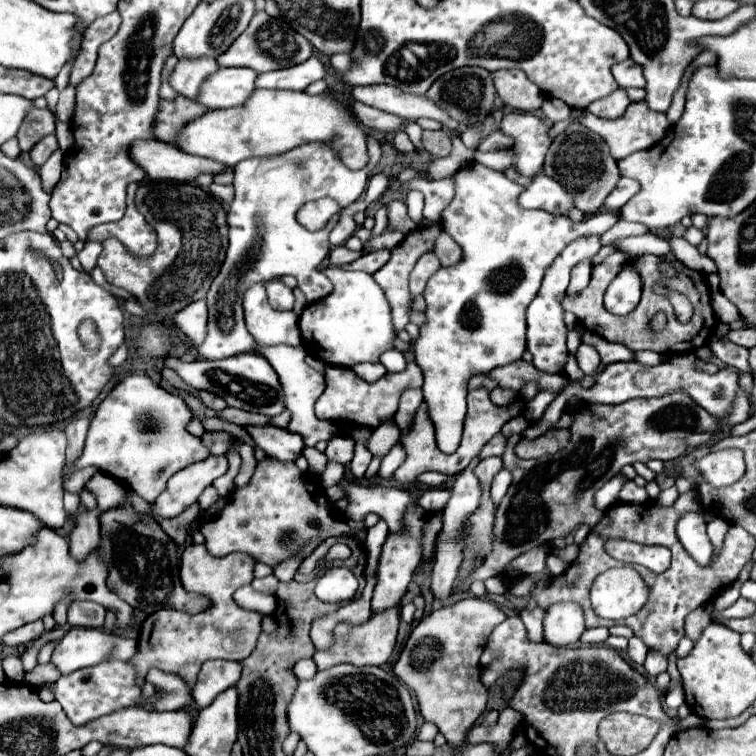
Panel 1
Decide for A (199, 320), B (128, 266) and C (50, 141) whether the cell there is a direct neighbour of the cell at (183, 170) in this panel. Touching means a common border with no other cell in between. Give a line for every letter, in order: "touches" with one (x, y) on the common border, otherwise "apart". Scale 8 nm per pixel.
A: apart
B: touches (169, 180)
C: apart

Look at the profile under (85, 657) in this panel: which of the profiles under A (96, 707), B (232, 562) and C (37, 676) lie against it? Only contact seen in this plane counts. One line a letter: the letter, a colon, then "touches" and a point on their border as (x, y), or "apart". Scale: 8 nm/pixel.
A: touches (96, 663)
B: touches (136, 651)
C: touches (56, 667)

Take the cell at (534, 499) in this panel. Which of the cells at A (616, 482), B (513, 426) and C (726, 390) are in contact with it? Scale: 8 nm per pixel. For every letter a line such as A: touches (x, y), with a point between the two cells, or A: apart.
A: touches (599, 489)
B: touches (514, 433)
C: touches (670, 393)

